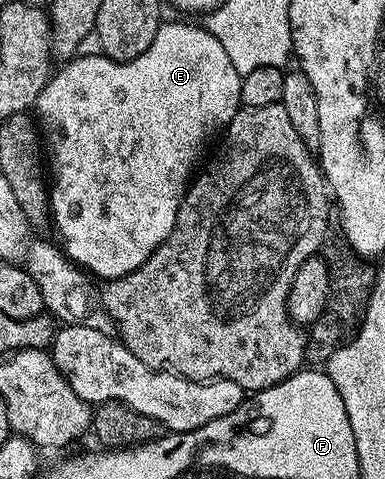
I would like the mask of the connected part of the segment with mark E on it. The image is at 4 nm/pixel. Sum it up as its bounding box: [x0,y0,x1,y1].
[35,23,243,282]

